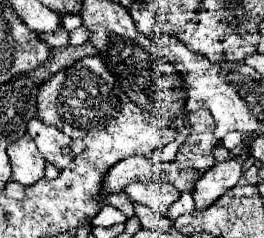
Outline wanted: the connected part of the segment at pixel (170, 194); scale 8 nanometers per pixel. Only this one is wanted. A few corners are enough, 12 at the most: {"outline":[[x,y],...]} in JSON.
{"outline":[[134,182],[126,194],[162,216],[180,192],[170,182]]}

